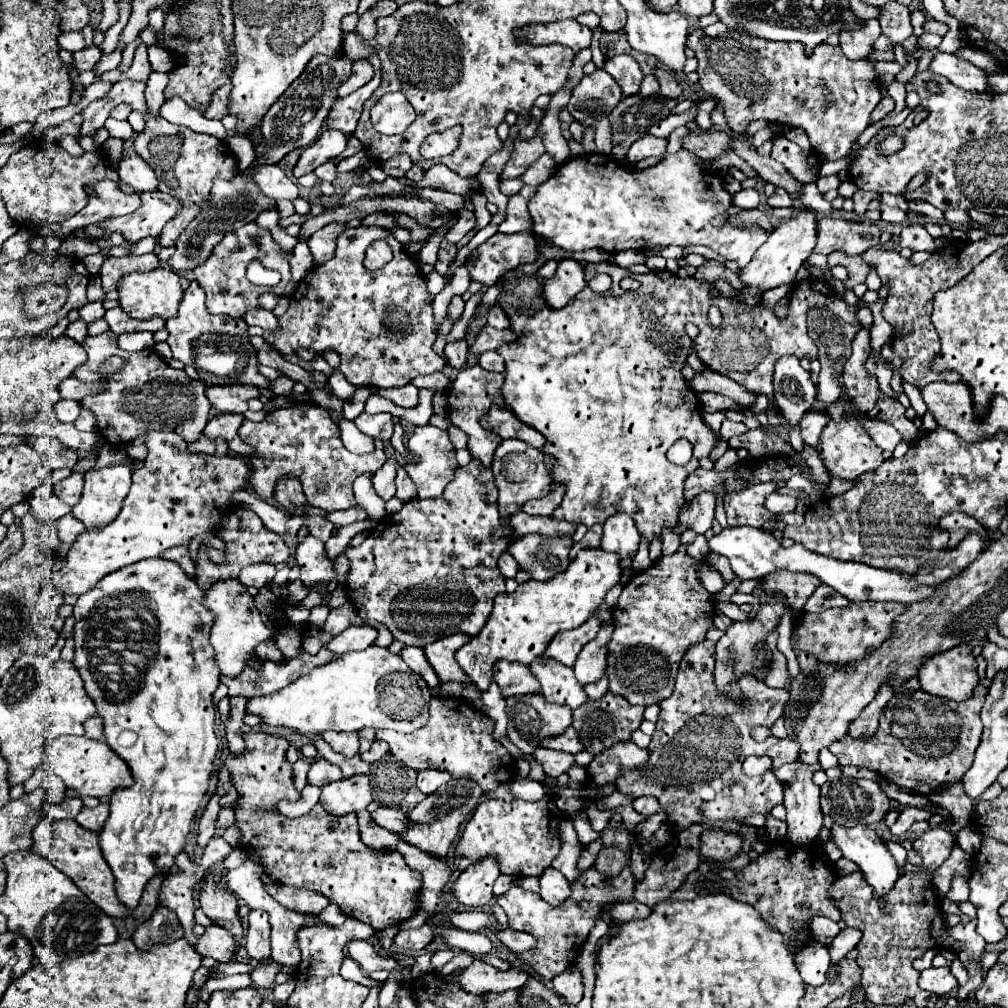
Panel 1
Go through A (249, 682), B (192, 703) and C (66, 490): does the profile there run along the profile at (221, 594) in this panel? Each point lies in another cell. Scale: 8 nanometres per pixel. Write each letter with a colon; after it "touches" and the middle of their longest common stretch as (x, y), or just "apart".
A: touches (231, 677)
B: touches (209, 632)
C: apart

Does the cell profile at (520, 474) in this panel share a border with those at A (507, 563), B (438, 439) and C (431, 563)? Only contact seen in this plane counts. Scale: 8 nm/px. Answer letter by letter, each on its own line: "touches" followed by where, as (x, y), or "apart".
A: apart
B: apart
C: touches (497, 490)

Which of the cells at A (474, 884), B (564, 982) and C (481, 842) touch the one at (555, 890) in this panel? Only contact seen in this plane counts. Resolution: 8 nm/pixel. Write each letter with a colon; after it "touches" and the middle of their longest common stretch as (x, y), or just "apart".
A: apart
B: apart
C: touches (544, 870)

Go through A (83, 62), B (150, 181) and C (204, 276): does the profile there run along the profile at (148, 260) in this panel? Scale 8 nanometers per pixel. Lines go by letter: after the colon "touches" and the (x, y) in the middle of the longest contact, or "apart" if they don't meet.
A: apart
B: apart
C: apart

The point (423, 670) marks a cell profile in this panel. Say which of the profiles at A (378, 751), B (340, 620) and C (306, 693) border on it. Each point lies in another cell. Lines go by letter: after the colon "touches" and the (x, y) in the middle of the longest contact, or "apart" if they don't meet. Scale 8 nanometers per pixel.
A: apart
B: apart
C: touches (413, 670)

